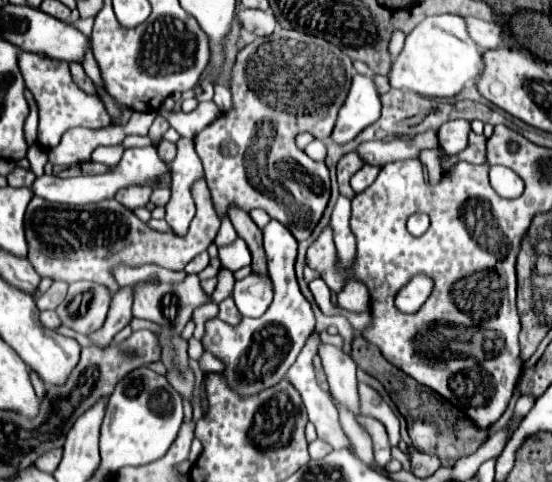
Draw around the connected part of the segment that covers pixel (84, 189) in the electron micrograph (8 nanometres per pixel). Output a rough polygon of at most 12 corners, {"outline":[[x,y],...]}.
{"outline":[[154,146],[130,148],[104,174],[36,178],[36,196],[60,204],[114,198],[160,186],[170,166]]}

